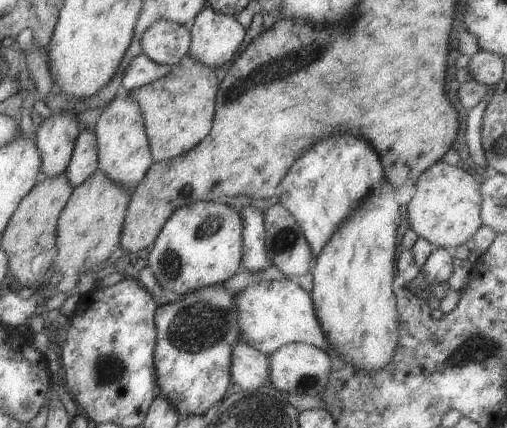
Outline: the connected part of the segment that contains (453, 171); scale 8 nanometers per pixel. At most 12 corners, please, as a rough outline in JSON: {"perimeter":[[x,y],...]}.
{"perimeter":[[438,160],[416,179],[409,228],[451,252],[482,225],[480,185]]}

